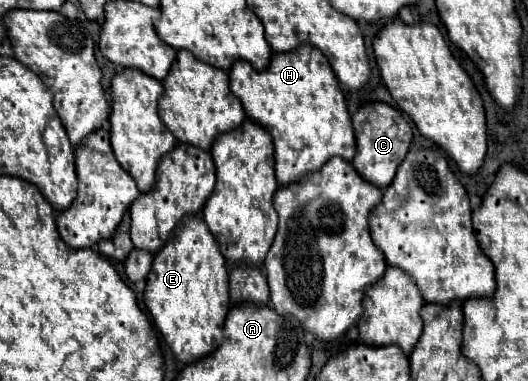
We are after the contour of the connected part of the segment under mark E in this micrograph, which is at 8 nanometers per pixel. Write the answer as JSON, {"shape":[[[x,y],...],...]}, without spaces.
{"shape":[[[184,217],[170,241],[154,253],[144,303],[176,359],[192,363],[218,349],[224,339],[222,329],[230,309],[228,269],[226,259],[202,217]]]}

